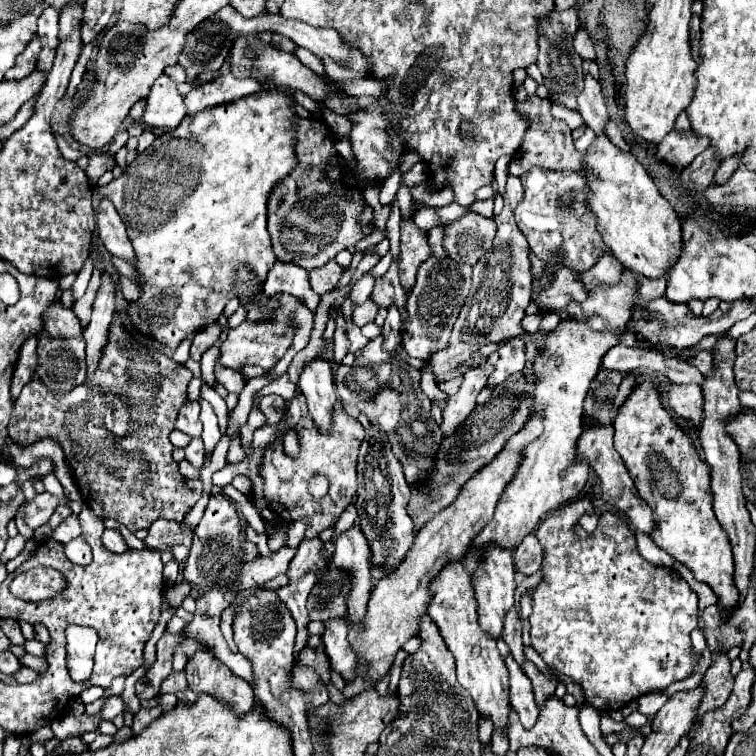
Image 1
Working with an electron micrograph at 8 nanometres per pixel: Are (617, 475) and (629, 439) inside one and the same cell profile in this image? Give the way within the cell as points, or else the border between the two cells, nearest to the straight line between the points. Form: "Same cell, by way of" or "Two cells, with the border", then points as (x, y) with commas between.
Two cells, with the border (612, 424), (614, 428), (615, 450), (621, 456), (621, 460), (623, 460), (623, 464), (632, 478), (639, 496), (652, 508), (655, 527), (651, 535)

